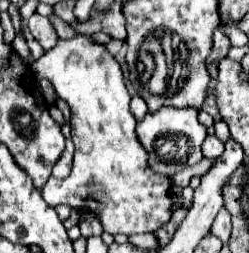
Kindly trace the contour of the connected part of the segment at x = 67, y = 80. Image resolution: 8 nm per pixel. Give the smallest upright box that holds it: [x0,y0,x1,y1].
[32,35,172,235]

